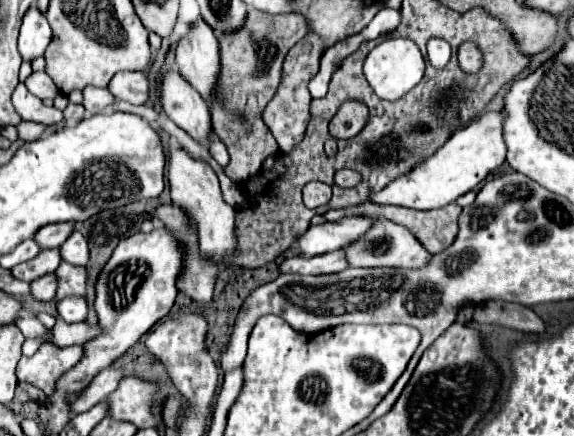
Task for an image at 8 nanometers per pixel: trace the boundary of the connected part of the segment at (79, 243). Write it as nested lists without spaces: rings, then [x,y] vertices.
[[[72,231],[70,239],[66,239],[66,243],[62,243],[60,255],[62,255],[62,259],[66,259],[68,263],[72,263],[72,265],[82,265],[82,267],[84,267],[84,265],[88,263],[88,259],[90,259],[86,239],[84,239],[78,231]]]

